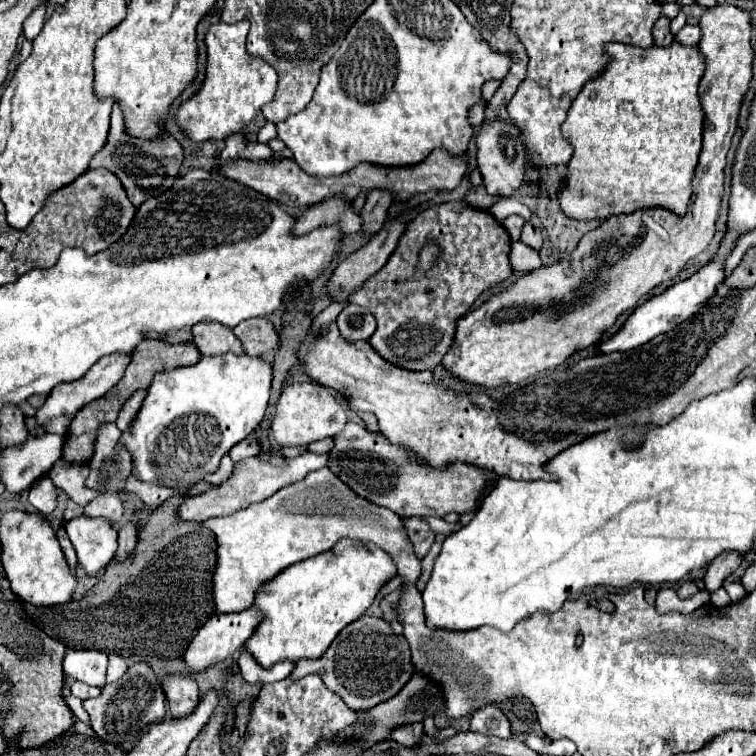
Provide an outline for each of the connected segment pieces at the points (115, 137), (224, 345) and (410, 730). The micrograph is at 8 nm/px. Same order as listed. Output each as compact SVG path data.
M117 105L113 107L111 113L111 131L109 131L109 141L101 153L97 153L91 161L91 167L105 167L113 171L125 185L125 191L135 207L141 207L149 197L161 195L167 189L171 189L173 181L179 175L179 167L183 163L183 149L181 145L167 133L161 135L161 141L135 141L123 131L123 121L121 121L121 109Z
M201 321L193 327L193 341L201 355L221 355L221 353L235 353L241 355L241 343L233 335L231 329L217 325L215 321Z
M421 723L405 725L405 729L395 729L391 733L391 739L403 747L417 747L421 743L421 737L423 737L423 725Z

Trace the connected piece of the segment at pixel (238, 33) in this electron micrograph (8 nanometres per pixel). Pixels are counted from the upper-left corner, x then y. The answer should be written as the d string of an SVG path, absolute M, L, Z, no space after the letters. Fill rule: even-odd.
M249 21L237 23L215 23L209 27L207 43L207 75L201 91L185 101L177 115L177 125L183 127L187 137L193 141L221 141L229 135L239 133L265 103L275 97L277 91L277 71L261 57L251 57L247 53L247 33Z

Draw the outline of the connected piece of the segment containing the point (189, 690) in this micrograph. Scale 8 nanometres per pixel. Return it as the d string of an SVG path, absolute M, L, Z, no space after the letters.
M165 675L161 687L173 717L185 717L195 709L199 701L199 689L189 675Z

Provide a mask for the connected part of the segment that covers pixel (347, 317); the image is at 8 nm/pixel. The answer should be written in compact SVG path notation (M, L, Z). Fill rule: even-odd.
M345 305L345 309L337 317L337 325L341 337L347 341L361 341L361 339L367 341L377 327L371 311L359 305Z

